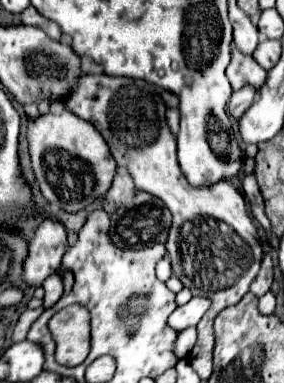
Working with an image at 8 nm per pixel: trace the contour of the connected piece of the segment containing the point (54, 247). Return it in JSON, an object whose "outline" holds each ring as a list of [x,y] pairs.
{"outline":[[[46,219],[36,229],[24,261],[24,279],[30,285],[40,285],[46,277],[58,271],[66,253],[66,227],[58,219]]]}

